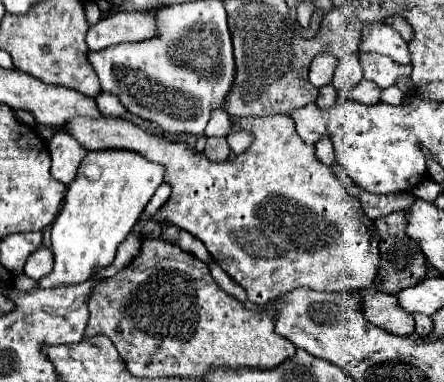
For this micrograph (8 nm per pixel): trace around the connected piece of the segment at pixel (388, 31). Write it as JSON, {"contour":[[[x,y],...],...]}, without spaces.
{"contour":[[[365,22],[361,26],[361,44],[359,52],[377,52],[389,56],[397,64],[409,64],[407,42],[397,30],[379,22]]]}

